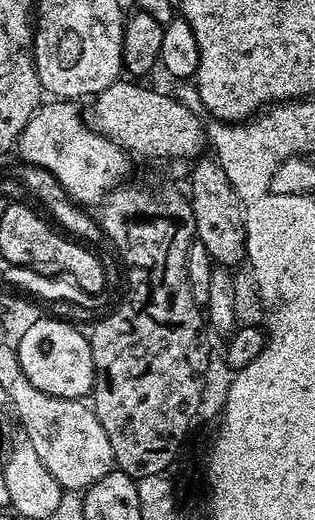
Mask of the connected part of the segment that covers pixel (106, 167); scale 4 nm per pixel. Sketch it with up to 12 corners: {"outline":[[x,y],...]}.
{"outline":[[46,101],[18,134],[23,163],[48,169],[79,205],[127,182],[131,156]]}

